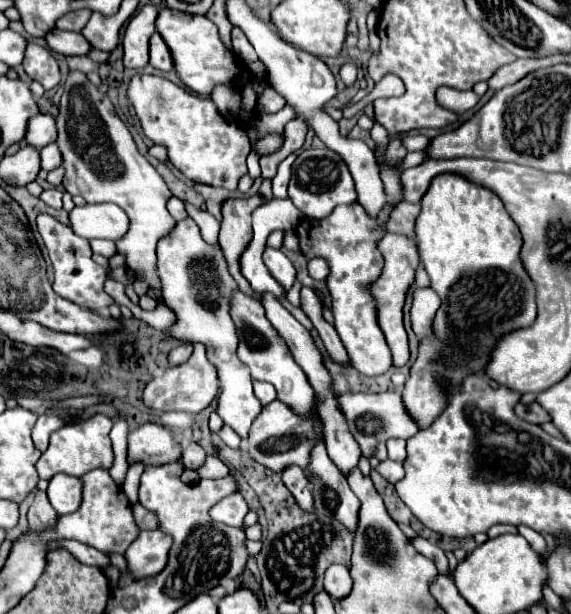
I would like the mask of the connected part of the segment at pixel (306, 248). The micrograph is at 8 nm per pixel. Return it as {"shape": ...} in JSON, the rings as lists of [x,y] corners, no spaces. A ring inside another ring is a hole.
{"shape":[[[374,122],[370,134],[372,134],[372,138],[376,140],[376,160],[378,160],[378,164],[380,164],[380,176],[382,176],[386,194],[388,194],[388,198],[390,198],[390,202],[384,206],[384,210],[380,212],[380,216],[378,216],[376,220],[370,220],[368,214],[364,212],[364,208],[362,208],[358,202],[354,202],[354,204],[350,204],[350,206],[338,206],[338,208],[336,208],[328,218],[324,218],[324,220],[310,220],[310,218],[304,218],[304,220],[298,224],[296,232],[298,232],[298,236],[300,236],[300,250],[302,250],[302,254],[304,254],[306,258],[322,256],[322,258],[328,260],[328,264],[330,264],[330,276],[328,276],[326,282],[328,282],[328,290],[330,290],[330,296],[332,296],[332,312],[334,312],[334,326],[336,326],[336,332],[338,332],[338,336],[340,336],[344,348],[348,350],[348,356],[350,356],[352,366],[354,366],[360,374],[374,378],[374,376],[386,374],[386,372],[392,368],[392,356],[390,356],[390,348],[388,348],[388,344],[386,344],[386,340],[384,340],[384,334],[382,334],[382,330],[380,330],[380,326],[378,326],[378,322],[376,322],[376,302],[374,302],[374,298],[368,294],[368,288],[366,288],[366,286],[368,286],[370,282],[374,282],[374,280],[380,276],[380,272],[382,272],[382,264],[384,264],[384,262],[382,262],[382,254],[380,254],[378,248],[376,248],[376,242],[384,236],[382,226],[384,226],[384,220],[388,218],[390,206],[392,206],[394,202],[400,202],[400,200],[402,200],[402,192],[400,192],[402,186],[400,186],[400,172],[396,170],[396,166],[398,166],[400,162],[396,162],[396,164],[384,164],[384,160],[386,160],[384,150],[386,150],[386,144],[388,144],[388,132],[384,130],[384,126],[380,126],[380,122]]]}

